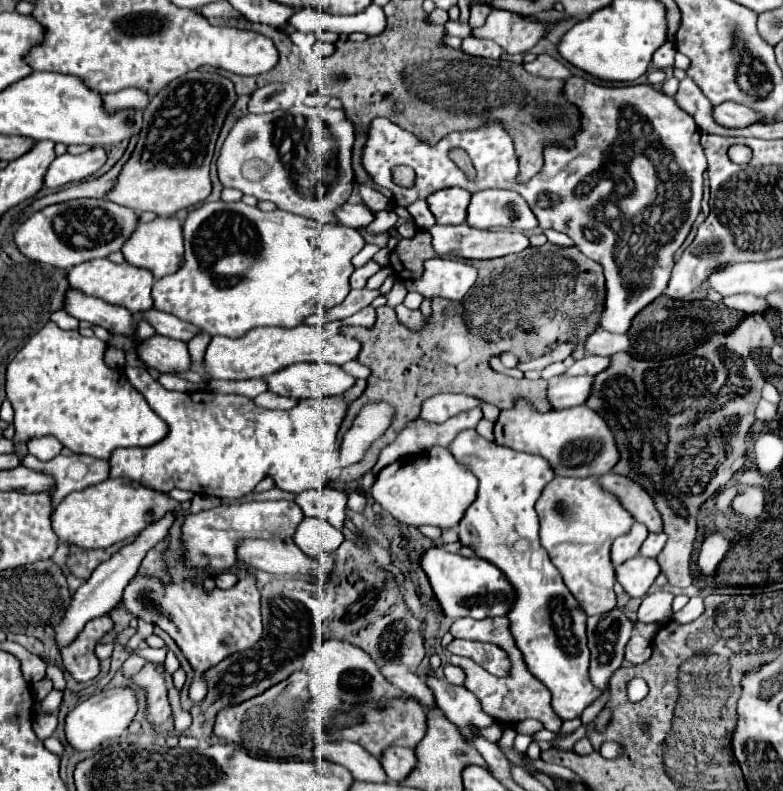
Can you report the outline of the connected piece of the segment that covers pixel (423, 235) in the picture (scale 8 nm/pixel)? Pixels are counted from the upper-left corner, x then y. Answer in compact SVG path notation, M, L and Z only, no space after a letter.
M391 230L391 236L397 238L395 250L391 250L391 268L399 278L419 278L423 274L423 262L427 254L433 256L431 236L427 230L419 230L413 238L405 240L397 230Z

